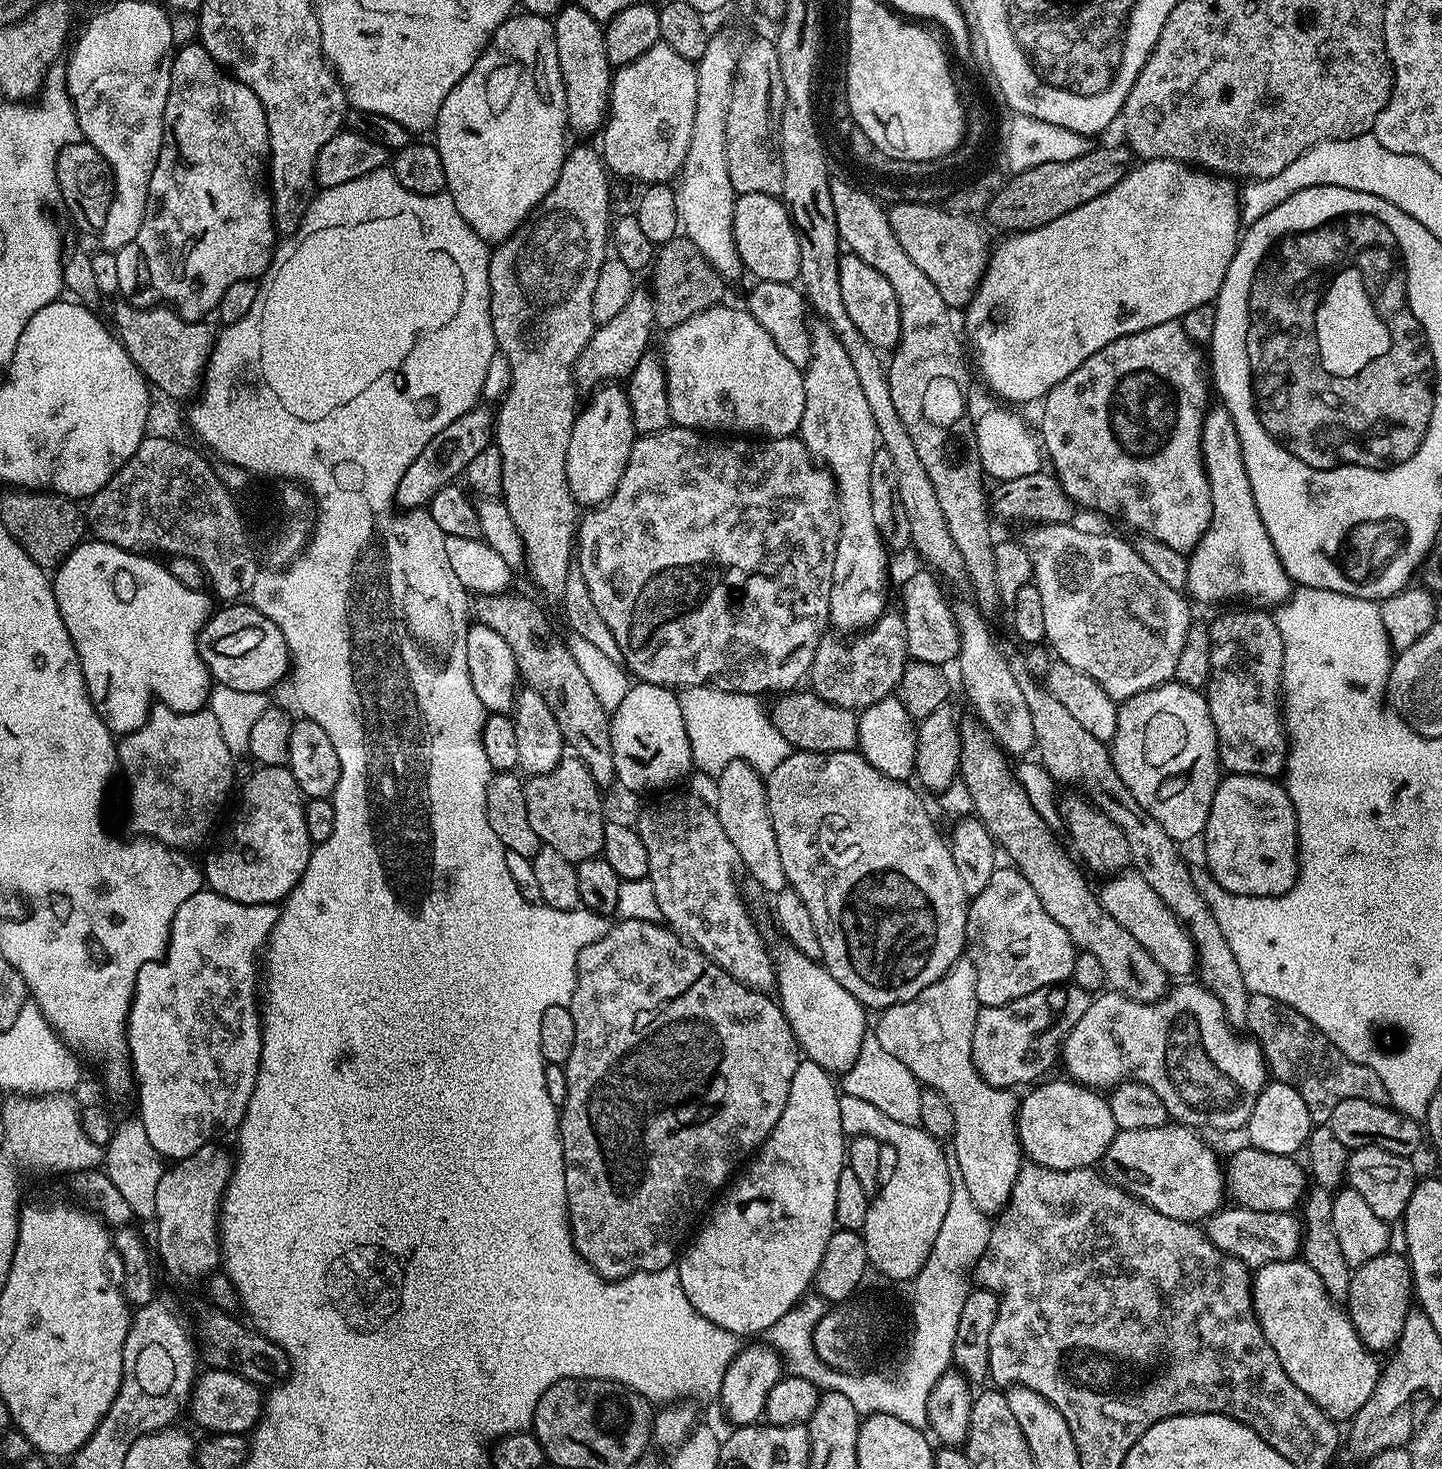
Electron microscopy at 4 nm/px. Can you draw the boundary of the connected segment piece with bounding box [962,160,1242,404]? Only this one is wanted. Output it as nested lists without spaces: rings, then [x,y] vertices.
[[[1146,160],[1137,163],[1132,171],[1126,174],[1126,178],[1118,182],[1118,186],[1094,198],[1094,202],[1086,202],[1070,210],[1070,214],[1062,214],[1062,218],[1046,222],[1046,226],[1038,226],[1029,232],[1005,235],[1005,240],[997,248],[995,245],[991,249],[984,281],[976,287],[976,292],[963,313],[965,316],[962,328],[966,333],[971,355],[972,352],[976,355],[981,378],[1004,400],[1013,400],[1016,404],[1028,404],[1031,400],[1040,402],[1051,388],[1058,386],[1058,382],[1062,382],[1070,374],[1074,374],[1074,370],[1078,370],[1078,366],[1082,366],[1086,358],[1102,350],[1102,346],[1110,346],[1110,342],[1123,336],[1138,334],[1138,330],[1150,330],[1150,326],[1162,326],[1162,322],[1180,320],[1190,310],[1203,304],[1212,304],[1220,293],[1226,270],[1234,258],[1236,246],[1240,243],[1242,235],[1240,192],[1235,186],[1237,187],[1229,177],[1201,170],[1191,164],[1183,164],[1177,160]]]

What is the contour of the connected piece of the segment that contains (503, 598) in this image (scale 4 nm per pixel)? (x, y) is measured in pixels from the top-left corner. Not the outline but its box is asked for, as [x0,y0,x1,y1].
[474,594,616,786]

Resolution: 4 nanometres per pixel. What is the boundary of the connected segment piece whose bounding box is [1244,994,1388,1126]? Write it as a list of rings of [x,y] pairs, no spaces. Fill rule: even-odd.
[[[1266,994],[1249,995],[1244,1023],[1251,1039],[1264,1052],[1264,1062],[1269,1073],[1279,1083],[1294,1086],[1294,1090],[1302,1094],[1302,1102],[1306,1102],[1306,1110],[1310,1110],[1313,1125],[1327,1125],[1330,1114],[1334,1114],[1334,1106],[1338,1106],[1338,1102],[1346,1102],[1346,1098],[1388,1104],[1382,1078],[1378,1078],[1370,1066],[1362,1066],[1346,1058],[1346,1054],[1342,1054],[1338,1046],[1329,1044],[1322,1030],[1318,1030],[1310,1018],[1298,1014],[1298,1010],[1274,998],[1266,998]]]

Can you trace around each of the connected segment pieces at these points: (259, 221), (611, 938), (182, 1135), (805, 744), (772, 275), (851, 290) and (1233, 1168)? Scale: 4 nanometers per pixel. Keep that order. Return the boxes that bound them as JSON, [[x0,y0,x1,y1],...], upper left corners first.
[[116,42,278,320],[558,920,802,1280],[126,890,277,1162],[770,690,859,752],[734,194,800,284],[838,254,900,350],[1224,1146,1310,1212]]

